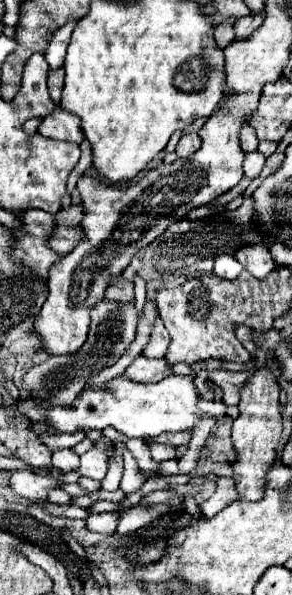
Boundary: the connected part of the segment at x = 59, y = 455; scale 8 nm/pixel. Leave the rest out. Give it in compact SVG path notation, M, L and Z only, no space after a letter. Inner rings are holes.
M61 449L61 451L55 451L53 453L53 461L51 465L59 471L75 471L77 465L79 465L79 455L75 455L71 449Z

